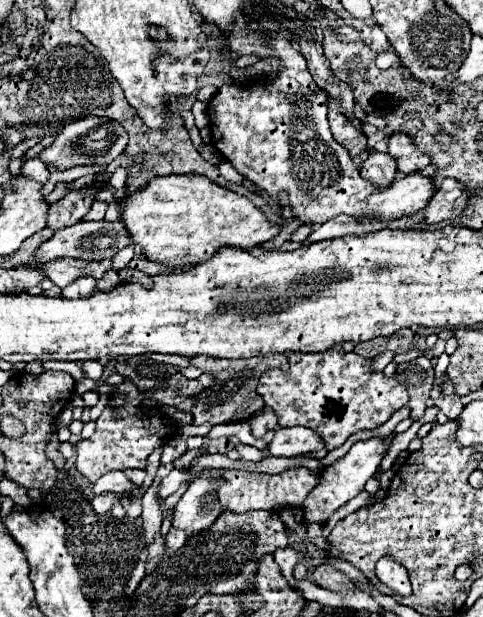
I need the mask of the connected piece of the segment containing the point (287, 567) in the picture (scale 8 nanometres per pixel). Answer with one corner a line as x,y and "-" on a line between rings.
292,547
279,549
274,554
274,560
281,569
281,573
285,576
287,583
291,588
299,592
296,580
293,577
295,565
300,561
300,554

